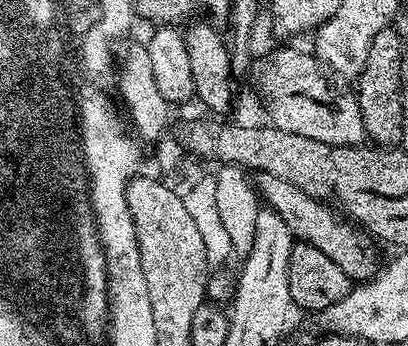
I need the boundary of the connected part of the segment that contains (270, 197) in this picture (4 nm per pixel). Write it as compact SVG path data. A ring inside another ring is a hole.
M265 172L255 173L254 187L259 199L280 215L282 222L286 222L290 234L299 243L314 246L314 250L322 250L322 254L326 254L330 262L335 262L342 274L348 276L349 281L363 282L371 280L376 275L378 263L376 264L376 252L372 249L373 241L359 227L353 226L339 215L336 217L328 209L329 205L325 201L316 200L310 194L286 182L284 178Z

